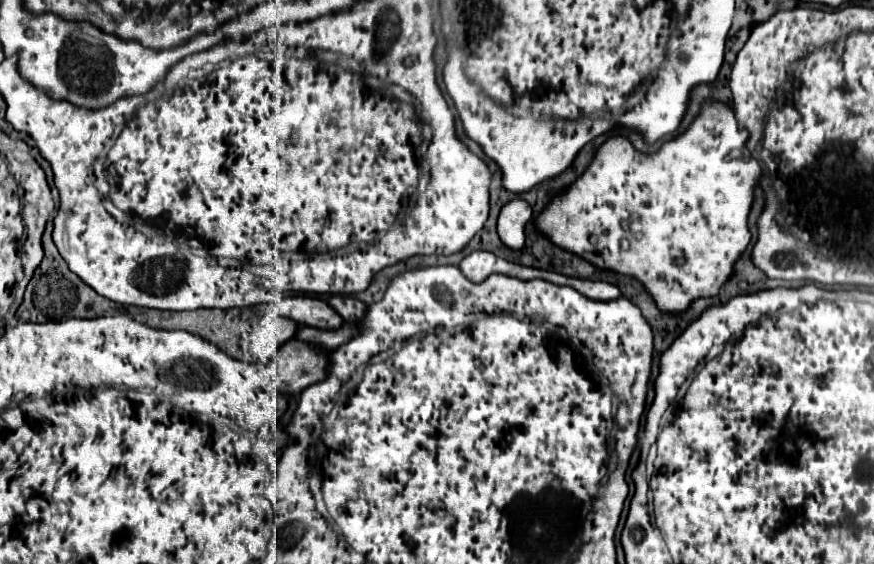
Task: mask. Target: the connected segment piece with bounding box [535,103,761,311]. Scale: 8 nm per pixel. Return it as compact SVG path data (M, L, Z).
M721 103L705 105L701 115L691 123L691 127L685 133L667 141L655 153L639 153L631 147L631 143L625 137L611 137L607 143L601 145L601 149L593 157L589 169L575 181L575 185L571 185L561 197L557 197L551 205L545 207L541 217L537 217L535 225L555 245L581 255L583 259L591 261L593 265L603 267L603 269L613 269L623 275L635 275L647 287L647 291L651 291L655 303L659 303L659 307L663 307L665 311L681 311L683 307L687 307L687 303L691 303L691 299L715 295L715 291L719 291L719 287L723 287L723 283L727 281L727 275L731 275L731 263L735 263L739 259L739 255L745 251L745 247L751 241L751 233L747 229L747 215L749 215L749 209L753 203L753 187L755 187L757 179L761 177L761 169L759 169L757 161L753 161L749 157L749 151L745 149L747 137L749 137L747 131L737 127L733 111Z

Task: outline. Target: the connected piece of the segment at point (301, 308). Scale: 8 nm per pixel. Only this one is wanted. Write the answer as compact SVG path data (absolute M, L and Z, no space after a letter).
M283 297L279 315L299 325L325 329L325 331L339 329L343 325L343 319L335 311L331 311L331 307L327 307L323 299L315 299L315 297Z

